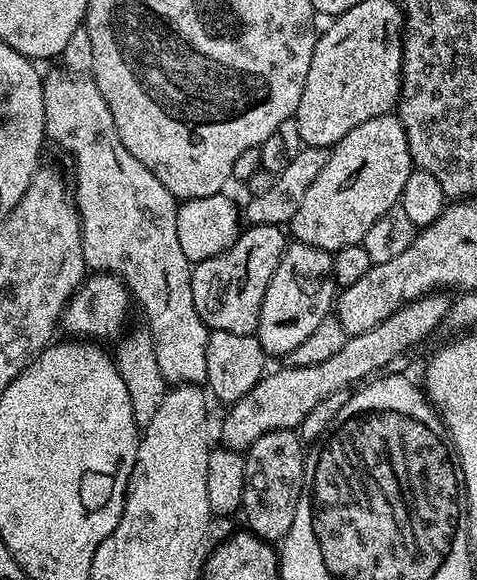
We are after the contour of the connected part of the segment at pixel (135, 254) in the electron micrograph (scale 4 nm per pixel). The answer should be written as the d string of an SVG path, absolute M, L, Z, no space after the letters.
M57 68L48 74L46 72L43 79L45 137L70 152L74 160L72 199L80 216L85 267L92 272L113 274L127 286L135 305L137 302L144 309L154 356L169 384L206 383L206 344L210 331L202 316L198 316L198 308L194 308L193 263L188 261L186 252L182 252L182 244L178 244L177 199L117 140L109 105L91 77Z

